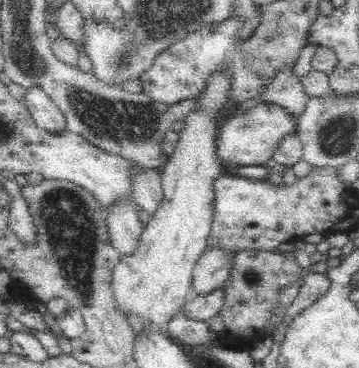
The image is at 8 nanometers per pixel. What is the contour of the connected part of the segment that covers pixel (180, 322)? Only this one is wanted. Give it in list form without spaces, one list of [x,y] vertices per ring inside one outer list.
[[[179,312],[177,316],[168,321],[168,331],[167,336],[185,345],[197,345],[197,343],[207,343],[207,341],[220,344],[216,335],[209,331],[207,322],[189,320],[183,312]]]

